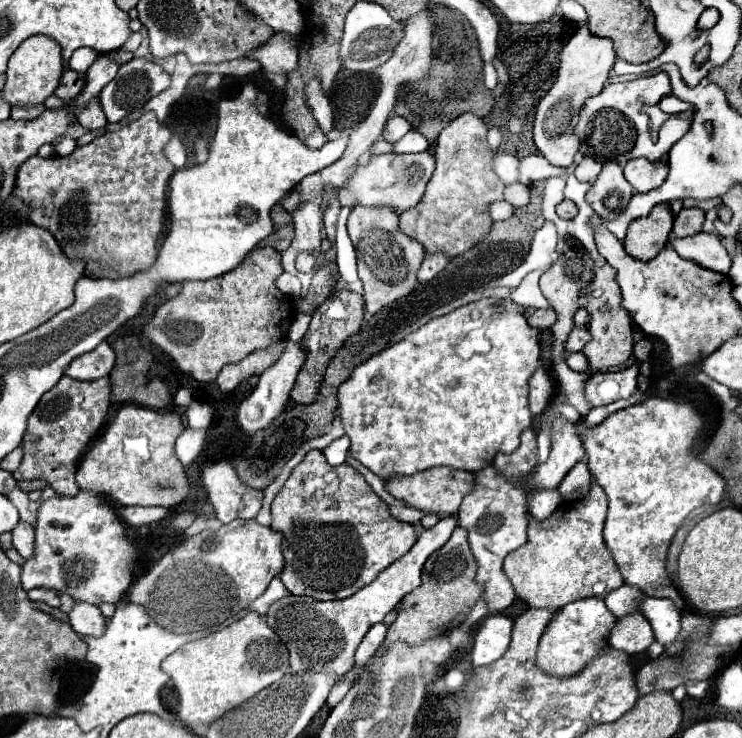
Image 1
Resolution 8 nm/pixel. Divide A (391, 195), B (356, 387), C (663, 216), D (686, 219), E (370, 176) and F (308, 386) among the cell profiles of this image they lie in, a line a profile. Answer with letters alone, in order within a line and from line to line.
A E
B
C
D
F

